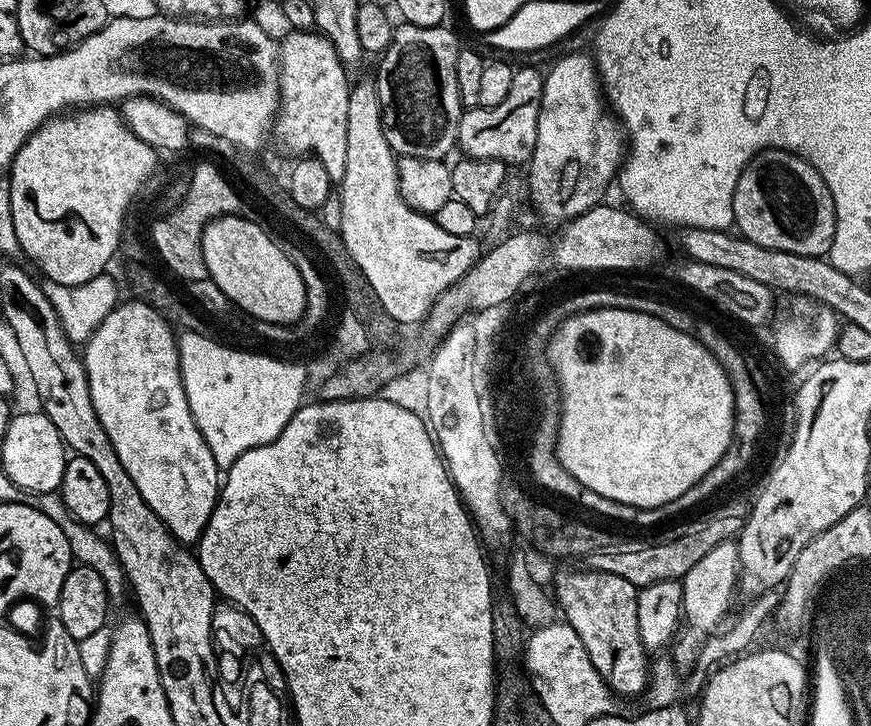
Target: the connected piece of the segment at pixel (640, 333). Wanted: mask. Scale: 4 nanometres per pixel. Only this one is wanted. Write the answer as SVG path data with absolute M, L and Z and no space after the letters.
M604 308L568 316L547 340L546 361L553 368L557 386L560 387L561 424L555 444L558 462L578 482L582 482L583 486L594 490L602 498L624 503L633 510L665 506L666 502L672 502L681 497L704 475L709 474L711 468L732 445L736 431L736 411L732 383L728 381L728 375L724 373L714 354L710 354L710 350L702 346L702 342L698 342L690 334L682 334L682 330L674 330L674 326L666 326L666 322L650 314L635 312L629 308Z

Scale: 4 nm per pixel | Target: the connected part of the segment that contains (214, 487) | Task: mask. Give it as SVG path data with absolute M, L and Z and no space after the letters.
M126 300L117 303L115 310L102 318L102 326L94 330L82 348L94 414L98 414L98 422L102 422L102 430L106 430L110 442L114 442L114 451L122 466L126 466L126 474L130 474L134 486L138 486L138 494L146 498L146 506L162 518L173 538L192 546L199 541L220 497L222 469L214 462L214 454L210 454L210 446L206 446L202 438L194 414L190 414L190 402L186 402L180 373L180 345L173 325L161 312L141 300Z

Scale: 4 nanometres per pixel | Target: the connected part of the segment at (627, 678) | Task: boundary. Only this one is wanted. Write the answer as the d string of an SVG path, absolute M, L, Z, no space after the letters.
M587 571L568 572L557 582L554 596L562 609L563 619L582 638L595 670L598 670L598 674L608 685L609 690L620 698L621 696L639 697L649 682L650 653L638 634L638 602L636 601L638 590L633 584L626 582L626 578L618 578L618 574Z

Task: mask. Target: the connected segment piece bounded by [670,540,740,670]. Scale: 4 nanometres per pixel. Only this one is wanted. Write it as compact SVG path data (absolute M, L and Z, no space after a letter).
M731 540L714 546L714 550L705 554L684 576L683 615L686 617L686 627L677 635L670 648L672 661L677 669L691 670L695 667L703 642L724 624L724 615L732 604L732 595L737 595L739 582L740 550Z

